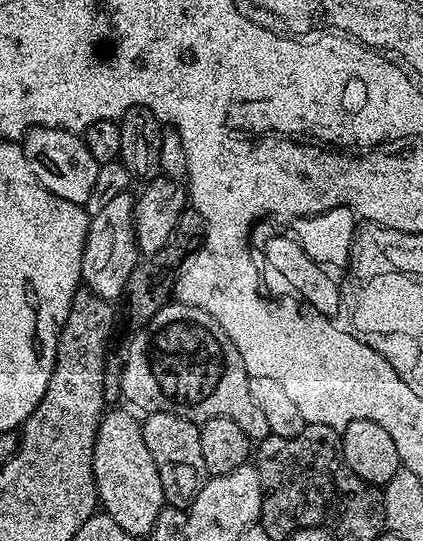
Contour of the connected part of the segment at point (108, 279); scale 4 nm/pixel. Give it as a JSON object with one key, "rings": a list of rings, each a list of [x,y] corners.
{"rings":[[[130,193],[113,196],[101,212],[90,215],[81,256],[82,285],[91,293],[108,300],[124,297],[127,281],[141,261],[141,251],[135,239],[135,203]]]}

